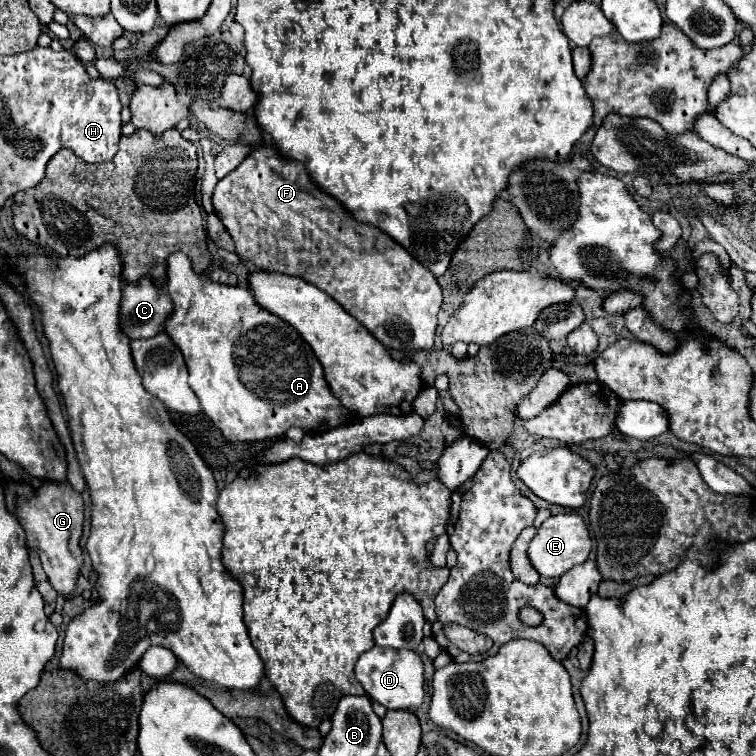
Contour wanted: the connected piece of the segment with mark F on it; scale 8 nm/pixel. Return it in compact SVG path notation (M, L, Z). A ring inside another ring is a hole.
M257 146L231 174L221 178L213 190L215 214L235 242L235 252L265 272L301 276L335 298L357 318L383 346L399 348L405 356L415 350L433 350L437 312L441 308L441 286L401 244L375 226L357 222L339 200L323 192L307 168L283 158L275 148Z

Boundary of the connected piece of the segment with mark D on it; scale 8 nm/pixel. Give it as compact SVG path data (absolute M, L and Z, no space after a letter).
M373 646L371 650L363 652L355 664L355 676L361 682L361 686L365 688L365 692L369 694L371 700L383 704L387 710L413 710L417 706L421 706L423 702L423 662L421 658L413 652L413 650L391 650L391 648L381 648L381 646Z

